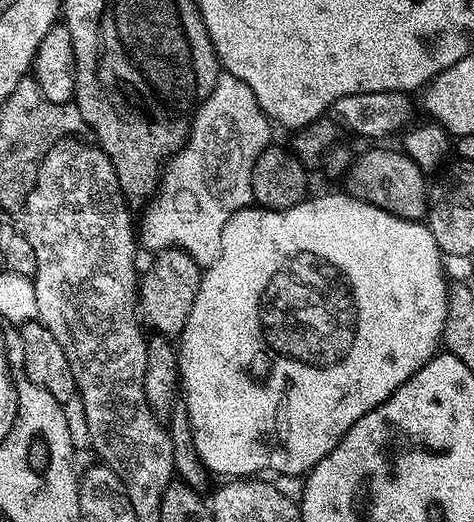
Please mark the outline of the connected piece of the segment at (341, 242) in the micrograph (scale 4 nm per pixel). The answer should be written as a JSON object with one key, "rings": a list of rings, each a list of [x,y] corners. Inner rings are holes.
{"rings":[[[340,191],[340,193],[324,193],[321,197],[313,197],[312,195],[288,209],[272,210],[249,207],[238,210],[229,219],[222,231],[220,250],[214,259],[214,263],[203,270],[198,295],[194,295],[194,305],[190,307],[190,313],[184,323],[184,330],[180,332],[178,338],[178,360],[180,362],[178,385],[182,390],[182,401],[184,397],[184,405],[188,408],[188,425],[192,428],[191,448],[198,454],[209,474],[221,473],[221,478],[224,479],[248,479],[253,475],[263,474],[260,473],[263,469],[269,469],[272,473],[300,473],[299,475],[304,475],[307,474],[308,470],[316,466],[327,453],[334,451],[336,444],[348,434],[350,427],[354,427],[354,423],[358,423],[358,419],[362,419],[362,415],[366,415],[374,407],[381,405],[395,389],[402,387],[402,383],[406,383],[406,379],[414,376],[431,357],[435,357],[441,348],[450,285],[449,282],[444,282],[444,265],[440,261],[444,262],[442,254],[427,224],[395,217],[387,209],[379,209],[370,203],[360,201],[356,197],[349,197],[347,192],[344,191]]]}

